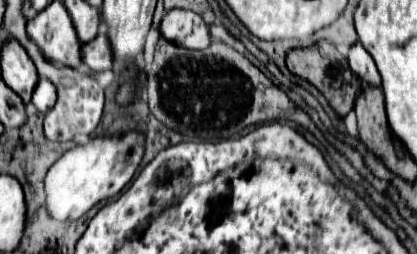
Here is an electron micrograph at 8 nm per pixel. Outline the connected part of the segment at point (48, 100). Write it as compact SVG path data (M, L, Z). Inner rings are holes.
M39 80L35 90L33 90L33 96L31 96L31 104L39 110L39 112L47 112L51 110L51 106L55 104L55 86L51 86L49 80Z

